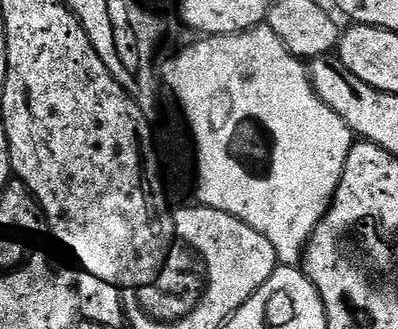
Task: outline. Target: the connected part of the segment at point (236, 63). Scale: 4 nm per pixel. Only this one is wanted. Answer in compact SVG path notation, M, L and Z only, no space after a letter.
M260 24L241 34L205 36L198 42L184 48L174 57L170 58L162 67L160 75L169 92L178 99L182 109L181 114L185 119L193 146L194 155L201 159L200 180L196 187L200 190L199 202L206 207L213 207L222 213L230 213L238 217L250 229L262 233L270 245L274 245L277 264L286 267L300 267L304 257L304 246L310 241L314 229L322 221L332 203L333 195L340 184L342 170L345 169L346 157L356 142L356 136L344 121L317 95L312 81L308 75L307 66L282 45L281 39L267 24Z

